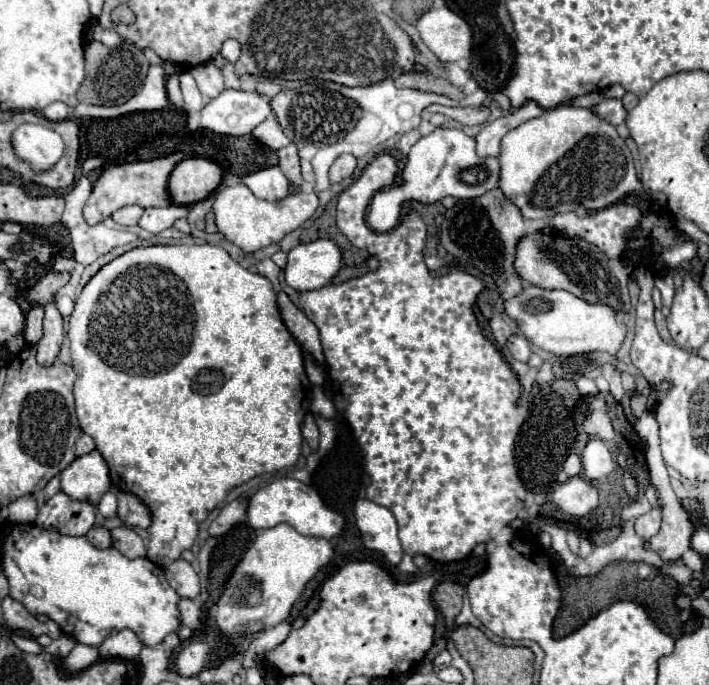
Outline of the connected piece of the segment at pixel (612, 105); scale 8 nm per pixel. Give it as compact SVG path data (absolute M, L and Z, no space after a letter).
M603 99L599 105L591 107L591 111L599 119L605 119L611 125L619 125L627 117L627 111L625 111L625 107L623 107L623 103L619 99Z

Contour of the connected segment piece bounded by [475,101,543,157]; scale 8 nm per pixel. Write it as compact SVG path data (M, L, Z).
M529 101L525 103L523 107L519 109L513 109L511 113L487 123L477 135L475 135L475 141L477 141L477 155L481 157L497 157L499 155L499 149L501 149L501 139L505 133L509 133L511 129L519 127L521 123L529 121L529 119L535 119L543 113L543 109Z

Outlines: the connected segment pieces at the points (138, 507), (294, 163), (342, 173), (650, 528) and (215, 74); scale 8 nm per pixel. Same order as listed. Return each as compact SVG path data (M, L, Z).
M119 491L117 501L119 501L119 519L127 527L143 527L143 529L147 529L151 525L149 509L133 493Z
M287 145L283 149L277 151L279 155L279 167L281 171L285 173L285 177L293 183L293 185L301 185L303 179L301 179L301 167L299 167L299 157L295 155L295 145Z
M341 155L341 157L337 157L335 163L329 169L331 183L341 183L343 179L351 177L353 171L355 171L355 165L357 165L357 159L353 155Z
M655 507L653 511L635 519L635 533L643 539L649 539L659 531L659 525L661 525L661 509Z
M211 61L203 63L203 65L197 65L197 67L191 67L189 73L197 81L197 87L199 87L199 91L201 91L203 97L213 99L213 97L217 97L225 89L223 87L221 69L217 69Z

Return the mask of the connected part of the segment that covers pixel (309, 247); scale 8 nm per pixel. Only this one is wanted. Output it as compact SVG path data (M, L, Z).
M331 239L301 243L289 251L285 281L295 291L321 289L339 273L341 251Z

